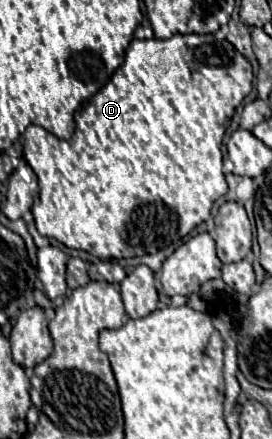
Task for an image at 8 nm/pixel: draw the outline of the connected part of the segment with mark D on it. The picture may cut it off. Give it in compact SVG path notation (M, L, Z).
M173 34L173 38L167 40L131 40L127 52L125 52L125 62L117 68L113 78L109 80L107 86L103 86L93 98L89 98L77 112L75 112L75 134L71 142L61 142L57 136L51 132L43 130L41 126L29 126L23 134L23 156L33 172L39 178L39 196L33 204L33 216L35 224L41 236L55 238L57 242L65 244L67 248L75 250L85 250L97 258L109 260L109 258L133 258L133 256L143 256L143 254L155 254L161 248L167 248L171 244L179 244L195 226L205 222L211 214L211 206L217 198L221 198L227 192L227 182L223 176L223 154L221 154L221 144L225 130L231 122L231 116L235 108L243 102L243 98L251 92L251 80L253 80L253 70L249 60L235 50L233 44L227 40L217 40L213 34L199 36L199 34Z

